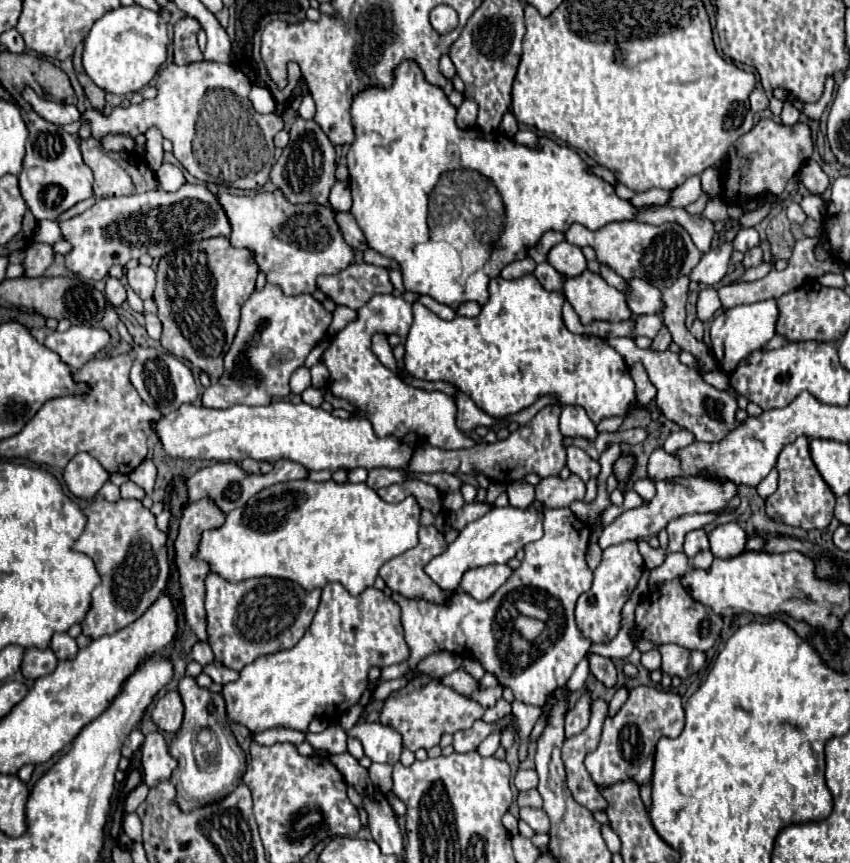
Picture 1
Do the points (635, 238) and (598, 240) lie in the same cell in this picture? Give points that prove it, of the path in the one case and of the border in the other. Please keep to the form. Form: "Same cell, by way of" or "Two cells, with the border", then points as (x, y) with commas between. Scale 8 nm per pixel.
Same cell, by way of (604, 241)

